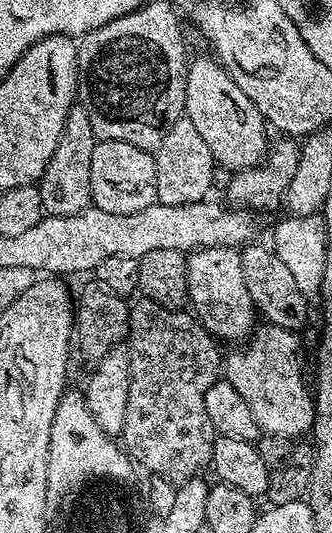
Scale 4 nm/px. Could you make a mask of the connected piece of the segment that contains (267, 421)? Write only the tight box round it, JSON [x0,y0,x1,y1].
[226,324,316,440]

